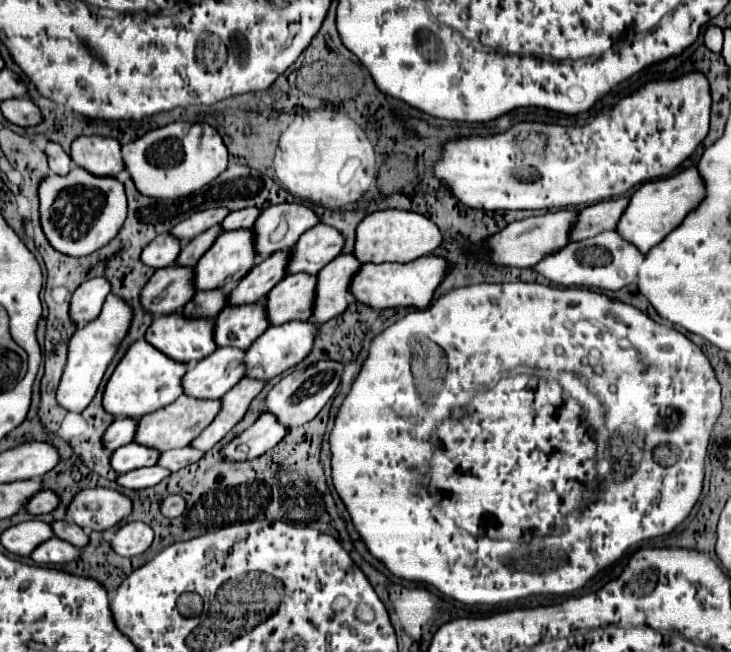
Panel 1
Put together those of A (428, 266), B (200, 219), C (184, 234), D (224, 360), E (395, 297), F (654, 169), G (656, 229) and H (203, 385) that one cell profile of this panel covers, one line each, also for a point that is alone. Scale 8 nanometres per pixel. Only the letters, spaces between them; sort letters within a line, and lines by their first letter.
A E
B C
D H
F
G

